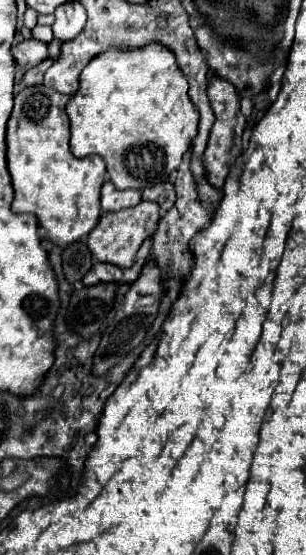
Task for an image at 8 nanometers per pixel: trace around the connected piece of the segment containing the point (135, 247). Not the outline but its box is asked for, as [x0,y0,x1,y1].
[87,201,159,269]

